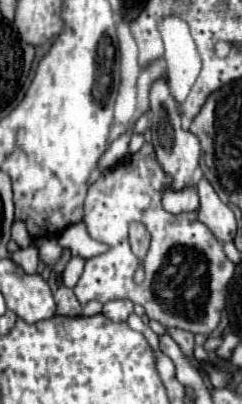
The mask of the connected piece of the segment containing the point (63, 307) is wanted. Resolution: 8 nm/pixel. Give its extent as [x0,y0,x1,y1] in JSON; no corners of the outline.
[54,287,82,317]

